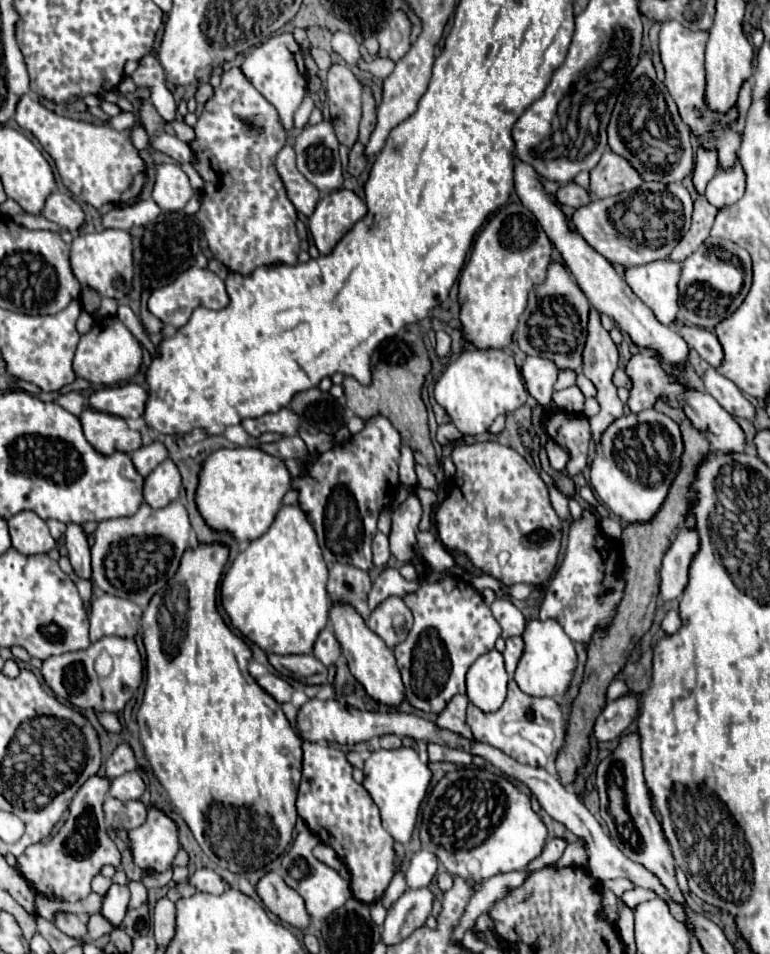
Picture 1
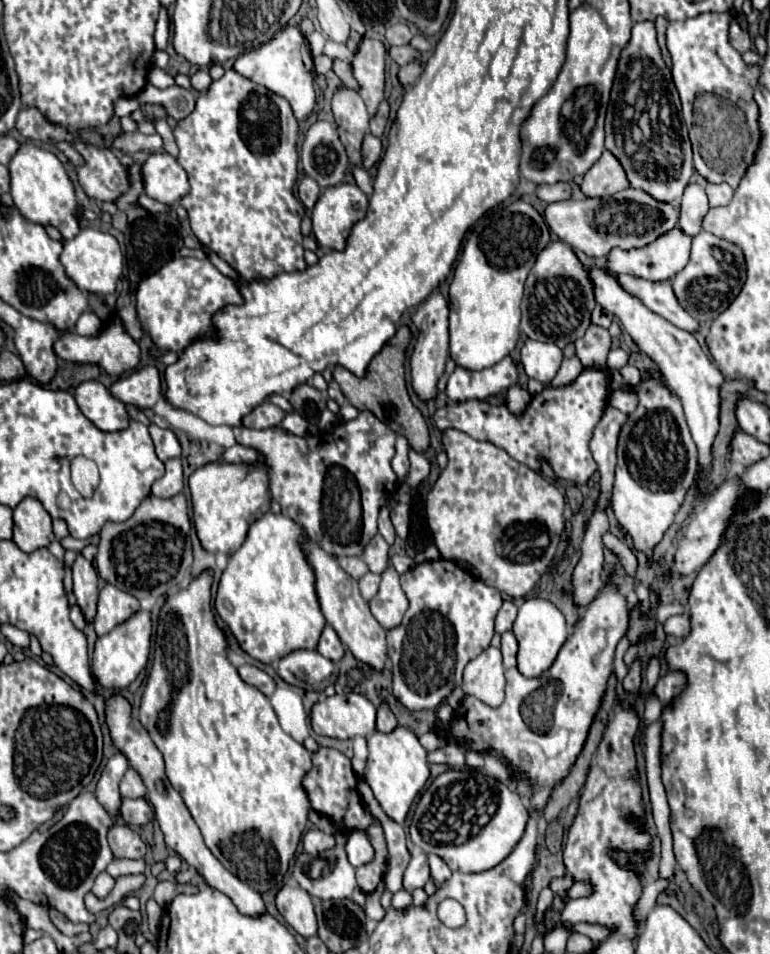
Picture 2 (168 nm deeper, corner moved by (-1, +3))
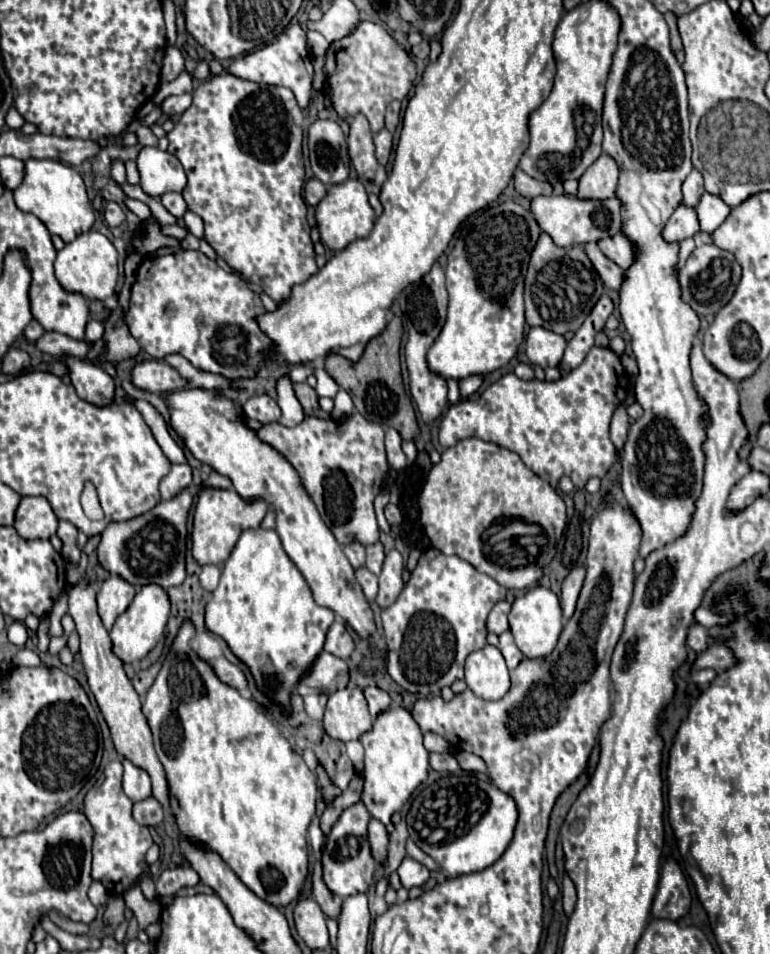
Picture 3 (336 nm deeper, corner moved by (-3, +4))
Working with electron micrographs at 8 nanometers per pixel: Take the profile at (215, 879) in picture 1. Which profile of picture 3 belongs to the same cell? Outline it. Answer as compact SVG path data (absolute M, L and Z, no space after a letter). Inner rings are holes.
M171 867L161 873L157 881L157 895L173 895L181 887L193 887L199 883L199 875L191 867Z

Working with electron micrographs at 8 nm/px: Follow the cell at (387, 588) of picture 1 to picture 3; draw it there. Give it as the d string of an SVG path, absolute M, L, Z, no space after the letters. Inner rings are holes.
M361 567L355 571L355 577L357 577L367 601L373 601L377 595L377 575L373 575L367 567Z

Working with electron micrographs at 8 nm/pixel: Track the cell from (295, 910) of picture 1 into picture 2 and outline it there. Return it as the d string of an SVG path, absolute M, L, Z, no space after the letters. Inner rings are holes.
M283 886L277 892L275 904L281 916L297 934L301 934L303 938L311 938L317 934L317 918L313 912L313 902L303 888Z

